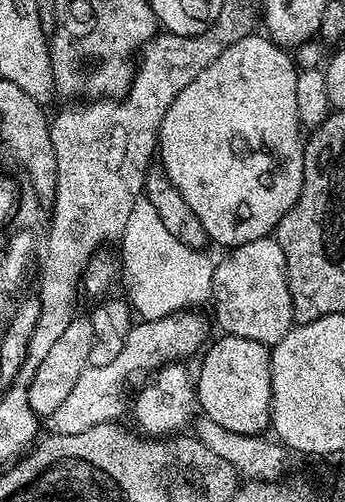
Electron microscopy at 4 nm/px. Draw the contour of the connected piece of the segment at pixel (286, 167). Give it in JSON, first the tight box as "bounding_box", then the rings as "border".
{"bounding_box":[159,36,305,247],"border":[[[257,36],[244,37],[239,39],[239,43],[227,47],[227,51],[223,51],[223,55],[219,55],[219,59],[215,59],[215,63],[211,63],[206,69],[199,71],[199,75],[195,75],[195,79],[191,79],[191,83],[187,83],[187,87],[183,87],[183,91],[179,91],[179,95],[171,103],[171,107],[163,119],[159,138],[159,161],[161,157],[162,163],[160,162],[160,164],[163,166],[163,171],[169,176],[171,183],[175,183],[179,195],[183,195],[183,199],[187,199],[187,207],[191,207],[191,211],[195,211],[195,215],[199,215],[199,223],[203,223],[210,242],[218,241],[221,245],[229,245],[228,247],[236,247],[243,243],[251,243],[251,239],[270,236],[283,219],[283,215],[287,215],[287,211],[291,211],[291,207],[295,207],[303,187],[305,141],[303,133],[301,137],[303,126],[299,119],[299,111],[295,111],[295,79],[299,69],[298,66],[293,66],[293,61],[289,58],[292,56],[282,46],[269,40],[268,36]]]}

